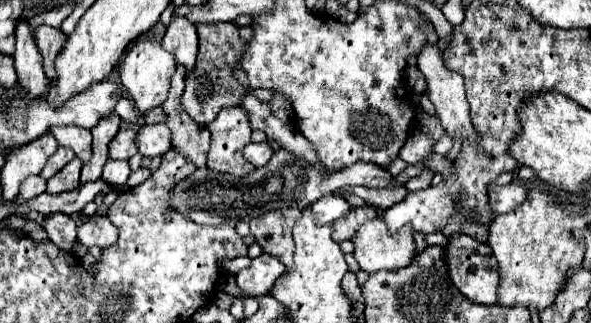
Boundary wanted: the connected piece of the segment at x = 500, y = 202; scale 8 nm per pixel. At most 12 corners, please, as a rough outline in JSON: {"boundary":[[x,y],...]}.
{"boundary":[[523,184],[491,186],[495,214],[515,210],[525,200]]}

